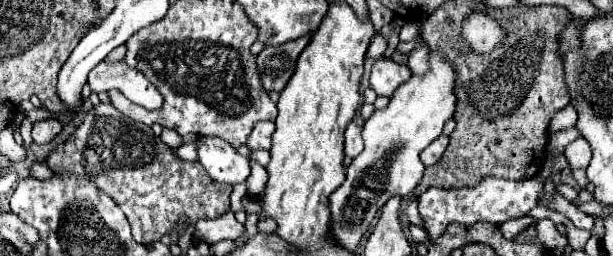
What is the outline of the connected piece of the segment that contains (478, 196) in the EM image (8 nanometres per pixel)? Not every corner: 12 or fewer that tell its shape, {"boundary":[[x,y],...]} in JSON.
{"boundary":[[539,175],[483,179],[477,187],[419,195],[419,215],[437,239],[445,227],[527,215]]}

